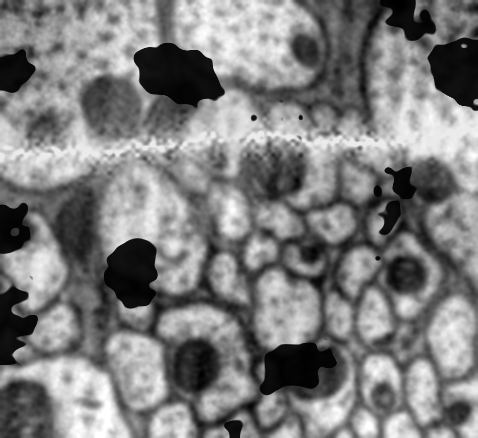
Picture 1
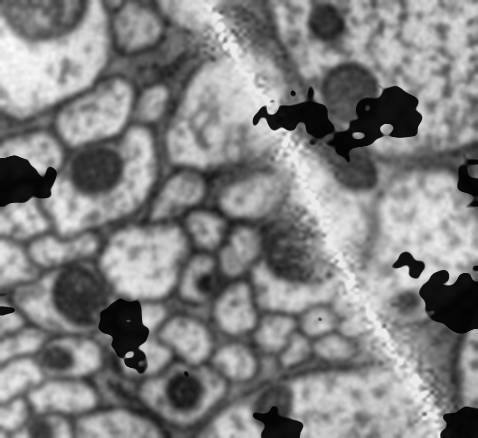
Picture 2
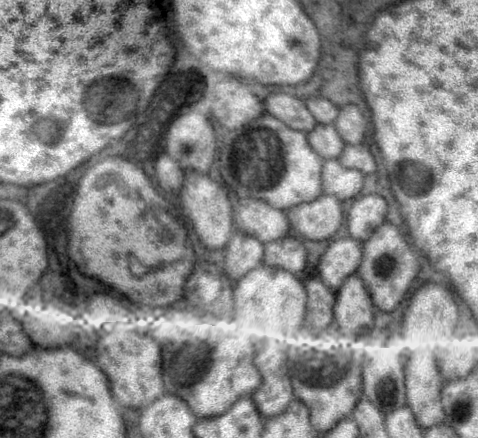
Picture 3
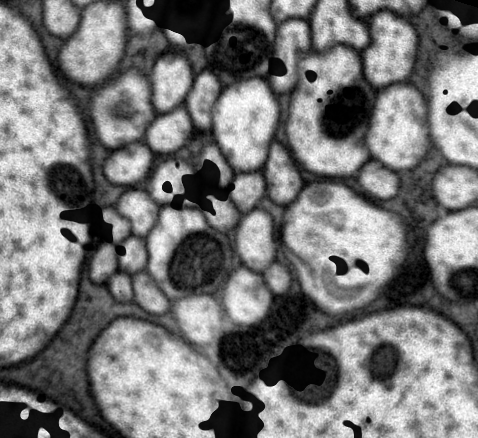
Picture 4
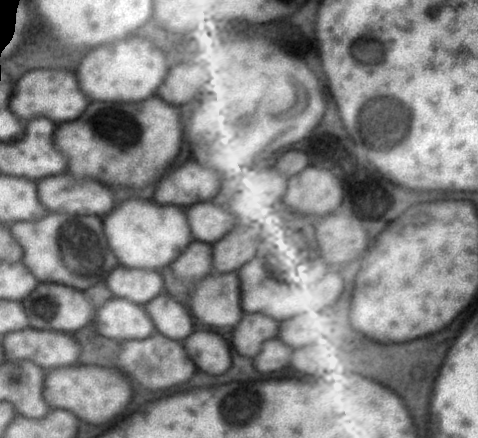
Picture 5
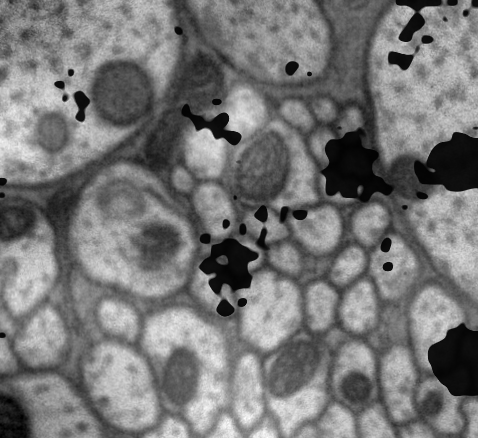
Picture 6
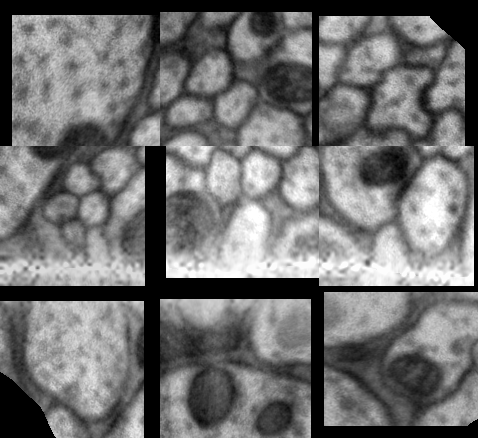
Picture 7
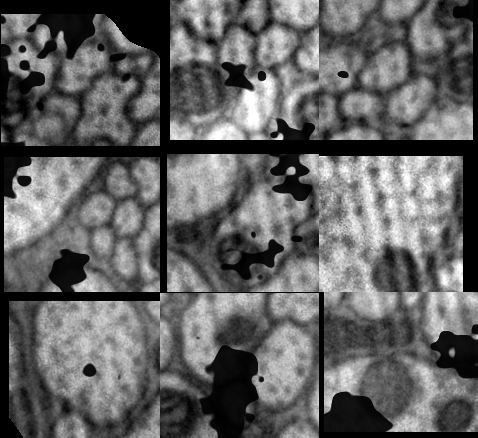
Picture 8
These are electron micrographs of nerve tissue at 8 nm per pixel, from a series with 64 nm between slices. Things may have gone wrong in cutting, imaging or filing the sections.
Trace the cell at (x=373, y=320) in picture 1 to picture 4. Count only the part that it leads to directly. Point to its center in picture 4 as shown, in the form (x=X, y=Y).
(x=172, y=75)

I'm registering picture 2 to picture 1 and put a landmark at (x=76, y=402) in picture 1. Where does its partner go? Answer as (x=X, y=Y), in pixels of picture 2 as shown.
(x=65, y=61)

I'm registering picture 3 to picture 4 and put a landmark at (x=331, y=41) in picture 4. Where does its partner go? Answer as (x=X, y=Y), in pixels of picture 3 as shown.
(x=229, y=411)

